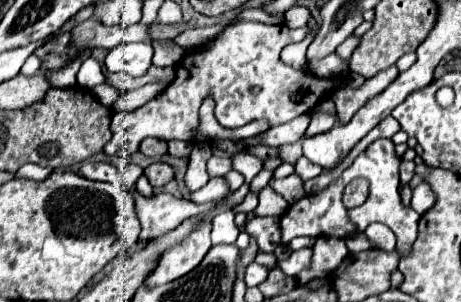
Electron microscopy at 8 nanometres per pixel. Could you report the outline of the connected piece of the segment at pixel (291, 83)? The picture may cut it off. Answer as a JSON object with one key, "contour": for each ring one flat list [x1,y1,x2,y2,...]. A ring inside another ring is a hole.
{"contour":[[239,22,223,30,223,34,207,48,187,50,181,62,175,66,175,80,145,106,135,112,115,112,111,120,113,140,105,144,107,156,129,158,139,150,145,138,157,138,163,142,185,140,197,144,199,138,199,108,205,98,215,100,215,118,223,128,239,128,253,120,267,118,271,126,289,122,313,106,303,104,303,70,295,70,281,62,279,54,287,44,301,42,307,36,307,28,289,30,287,26,267,26,261,22],[259,86,263,92,251,94,251,88]]}

